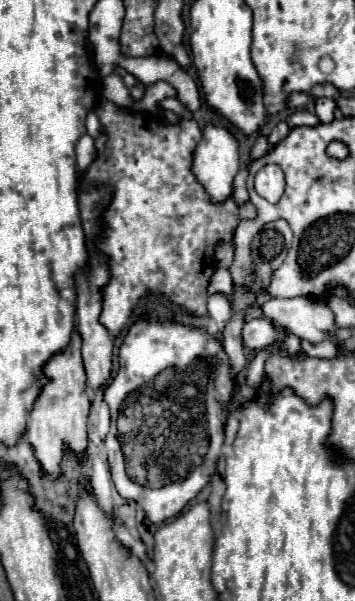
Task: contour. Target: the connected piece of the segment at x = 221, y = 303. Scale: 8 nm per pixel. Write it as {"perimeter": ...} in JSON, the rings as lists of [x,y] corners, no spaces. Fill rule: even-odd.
{"perimeter":[[[216,293],[216,295],[212,295],[210,299],[208,299],[208,313],[210,313],[210,317],[216,321],[216,325],[218,325],[218,341],[222,343],[224,341],[224,335],[222,335],[222,329],[226,327],[226,323],[232,319],[232,309],[230,309],[230,303],[228,303],[228,299],[222,295],[222,293]]]}

